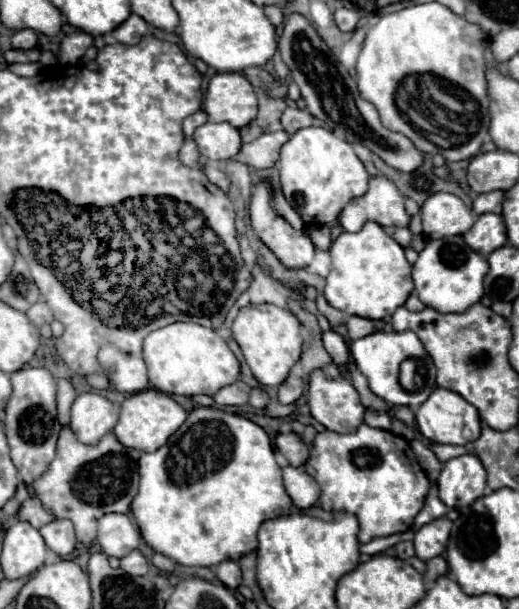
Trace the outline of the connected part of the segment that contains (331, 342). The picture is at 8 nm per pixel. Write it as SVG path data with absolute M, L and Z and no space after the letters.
M334 330L324 332L324 334L322 334L322 338L324 338L324 348L326 348L326 350L328 350L328 354L332 356L334 364L338 364L338 366L346 364L346 362L348 362L348 358L350 358L350 352L348 352L348 346L346 346L344 338L342 338L340 334L336 334Z

